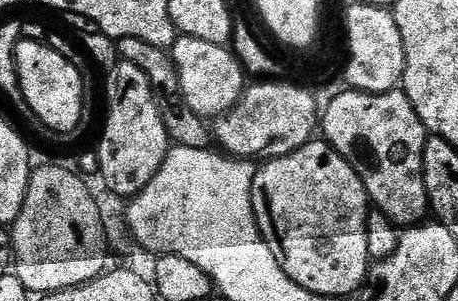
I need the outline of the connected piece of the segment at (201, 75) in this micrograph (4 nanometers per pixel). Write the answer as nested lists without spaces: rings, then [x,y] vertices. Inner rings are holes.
[[[181,35],[173,44],[171,54],[181,82],[181,96],[196,115],[213,121],[240,103],[247,86],[247,72],[228,46],[211,45],[211,41],[199,41],[199,37]]]

